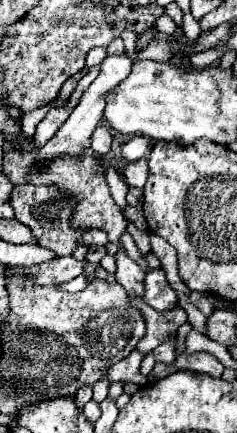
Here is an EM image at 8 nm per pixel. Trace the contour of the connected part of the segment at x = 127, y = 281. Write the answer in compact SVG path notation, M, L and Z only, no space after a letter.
M120 249L116 253L116 281L126 289L126 293L130 297L138 297L142 299L144 297L144 275L146 271L136 263L132 261L124 249Z

